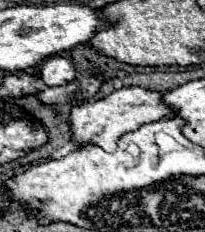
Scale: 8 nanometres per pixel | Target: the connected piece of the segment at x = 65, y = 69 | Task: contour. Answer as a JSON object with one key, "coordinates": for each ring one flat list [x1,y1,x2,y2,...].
{"coordinates":[[57,55,55,59,49,57,41,67,41,79,49,87,71,83,75,79,75,65,69,59,61,59]]}

